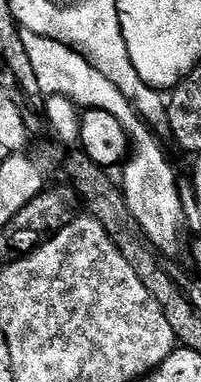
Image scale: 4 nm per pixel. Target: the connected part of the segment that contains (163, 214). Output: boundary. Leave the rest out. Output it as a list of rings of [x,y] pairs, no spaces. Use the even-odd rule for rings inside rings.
[[[21,30],[21,41],[25,45],[25,53],[29,53],[29,62],[33,64],[33,73],[37,76],[37,85],[44,96],[66,95],[76,107],[93,111],[113,113],[117,121],[125,129],[129,143],[129,158],[122,164],[123,179],[121,186],[123,196],[129,205],[129,213],[137,217],[141,229],[157,249],[161,249],[168,257],[178,256],[179,242],[183,239],[183,202],[179,196],[180,176],[175,176],[171,163],[167,160],[164,144],[159,142],[151,128],[143,122],[133,104],[127,100],[125,93],[105,77],[81,53],[61,45],[61,41],[53,41],[49,37],[41,37],[37,33]]]

